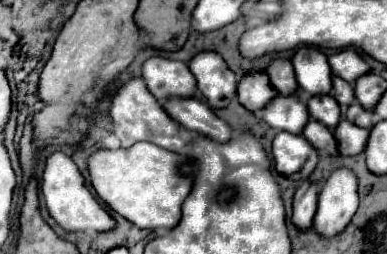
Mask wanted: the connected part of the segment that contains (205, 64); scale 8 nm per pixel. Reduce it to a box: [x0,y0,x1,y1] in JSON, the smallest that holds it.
[189,51,237,109]

